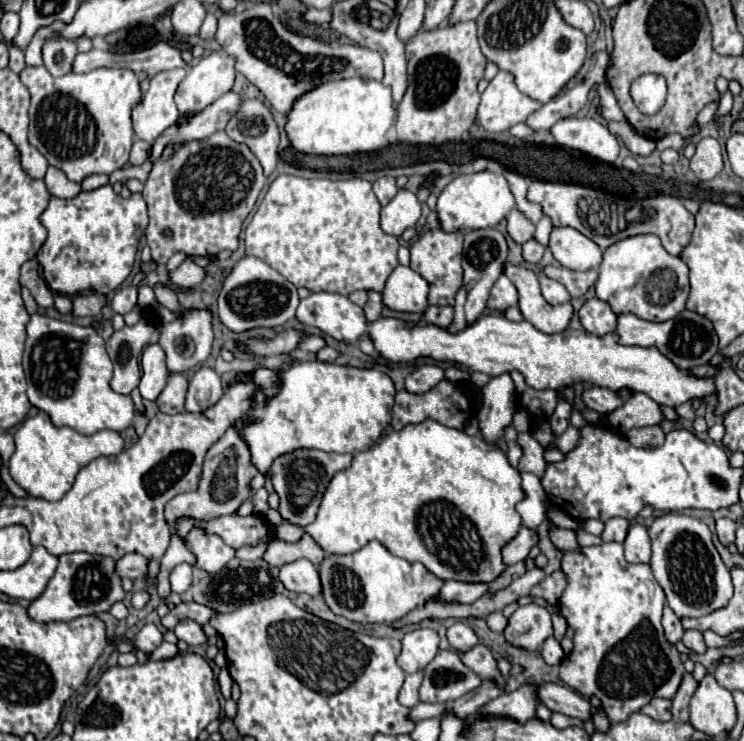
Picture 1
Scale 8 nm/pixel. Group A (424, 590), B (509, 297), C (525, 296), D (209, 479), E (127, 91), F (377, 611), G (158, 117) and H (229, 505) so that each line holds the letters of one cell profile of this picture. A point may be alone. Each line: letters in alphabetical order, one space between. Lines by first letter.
A F
B
C
D H
E
G

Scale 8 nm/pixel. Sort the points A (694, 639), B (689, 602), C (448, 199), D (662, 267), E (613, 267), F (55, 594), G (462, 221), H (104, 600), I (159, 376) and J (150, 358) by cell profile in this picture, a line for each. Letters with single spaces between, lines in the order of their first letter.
A
B
C G
D E
F H
I J

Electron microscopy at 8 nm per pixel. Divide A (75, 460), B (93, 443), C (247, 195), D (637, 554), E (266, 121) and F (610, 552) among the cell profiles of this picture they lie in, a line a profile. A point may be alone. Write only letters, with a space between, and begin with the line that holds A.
A B
C
D
E
F

